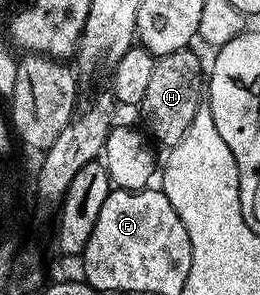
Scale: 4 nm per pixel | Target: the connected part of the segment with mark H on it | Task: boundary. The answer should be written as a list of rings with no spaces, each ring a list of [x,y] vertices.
[[[194,48],[161,55],[154,63],[152,77],[140,107],[143,122],[141,125],[145,133],[159,147],[162,145],[163,148],[169,148],[180,144],[180,140],[184,140],[184,132],[188,132],[188,128],[192,125],[192,120],[196,120],[196,112],[203,109],[203,106],[204,62],[202,66]]]

